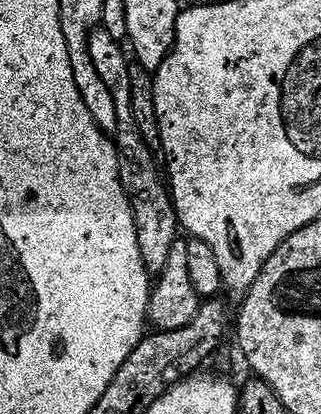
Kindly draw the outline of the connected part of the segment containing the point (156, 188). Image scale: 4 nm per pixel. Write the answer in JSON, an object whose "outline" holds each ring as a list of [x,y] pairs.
{"outline":[[[103,29],[92,31],[88,38],[90,61],[94,61],[94,69],[100,74],[102,81],[106,81],[106,85],[110,88],[110,93],[114,97],[114,109],[116,110],[114,142],[116,144],[116,156],[118,157],[118,173],[120,174],[120,184],[126,193],[128,204],[134,217],[134,225],[138,233],[138,253],[142,253],[142,261],[146,270],[150,273],[159,273],[166,265],[166,259],[170,257],[170,245],[174,245],[174,241],[178,237],[178,220],[176,211],[172,207],[170,188],[165,176],[162,174],[161,164],[156,163],[150,149],[142,141],[142,136],[138,133],[134,117],[131,115],[130,77],[128,76],[130,59],[126,51],[126,56],[124,56],[124,51],[120,47],[123,46],[121,46],[117,39],[110,37],[110,33],[106,33]]]}

